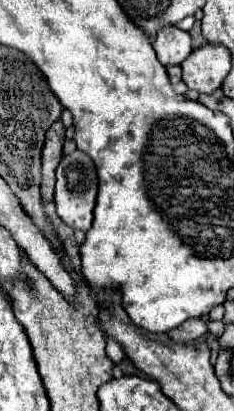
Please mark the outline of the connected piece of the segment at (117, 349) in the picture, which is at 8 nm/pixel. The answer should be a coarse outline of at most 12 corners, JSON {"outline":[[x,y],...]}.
{"outline":[[107,337],[107,355],[113,363],[125,359],[123,345]]}

